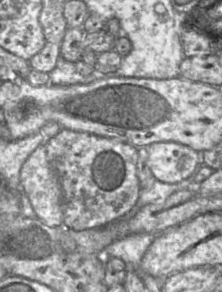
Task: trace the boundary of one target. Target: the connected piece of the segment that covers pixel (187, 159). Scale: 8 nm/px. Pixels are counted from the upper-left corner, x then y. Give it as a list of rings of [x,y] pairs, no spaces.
[[[155,142],[146,149],[149,169],[164,183],[179,183],[194,176],[201,164],[201,152],[178,142]]]

